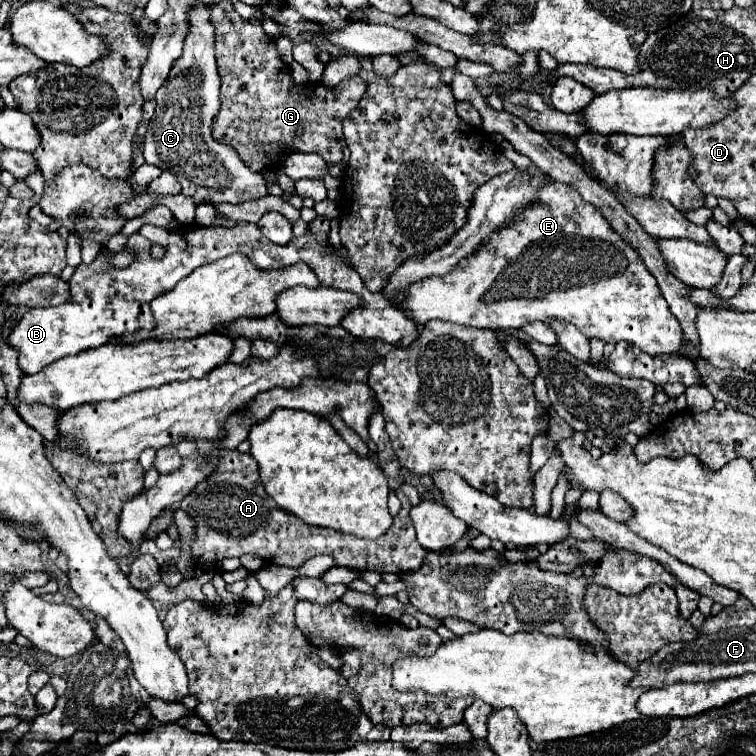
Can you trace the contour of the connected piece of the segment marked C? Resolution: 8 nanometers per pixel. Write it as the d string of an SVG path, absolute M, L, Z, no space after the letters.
M198 3L190 11L190 33L184 41L182 57L172 65L168 81L156 93L156 113L148 123L144 137L144 159L150 165L156 165L162 171L170 171L182 185L182 193L196 199L196 203L242 203L260 199L266 195L266 181L262 173L250 171L238 157L238 153L212 139L210 125L220 109L220 79L214 59L214 27L210 25L210 11L204 3Z

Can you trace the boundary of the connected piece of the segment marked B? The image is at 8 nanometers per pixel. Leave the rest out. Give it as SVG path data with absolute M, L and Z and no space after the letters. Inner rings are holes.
M104 293L84 295L84 301L79 304L86 303L86 305L64 303L64 305L48 307L48 309L32 309L16 323L16 327L8 335L8 345L12 345L12 349L16 349L16 353L18 353L18 365L22 369L22 373L26 373L26 375L38 373L48 363L52 363L60 357L104 345L118 335L134 333L138 329L150 331L154 327L154 317L152 317L152 311L148 305L140 305L140 303L128 305L128 303L122 303L122 299L114 297L118 301L118 305L112 303L114 299L108 299L108 305L100 307L94 303L94 299L104 301L107 299L107 295ZM90 299L92 301L86 303Z

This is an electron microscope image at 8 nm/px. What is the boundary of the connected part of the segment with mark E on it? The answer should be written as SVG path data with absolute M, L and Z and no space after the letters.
M556 181L540 191L540 205L520 211L512 225L494 233L486 245L462 261L458 269L444 277L436 275L410 285L402 301L408 315L420 325L430 319L444 319L470 327L520 329L524 323L554 317L574 323L586 337L598 337L606 343L628 341L648 355L678 351L682 341L682 327L670 313L656 279L650 275L642 259L612 231L596 207L586 203L576 189Z

